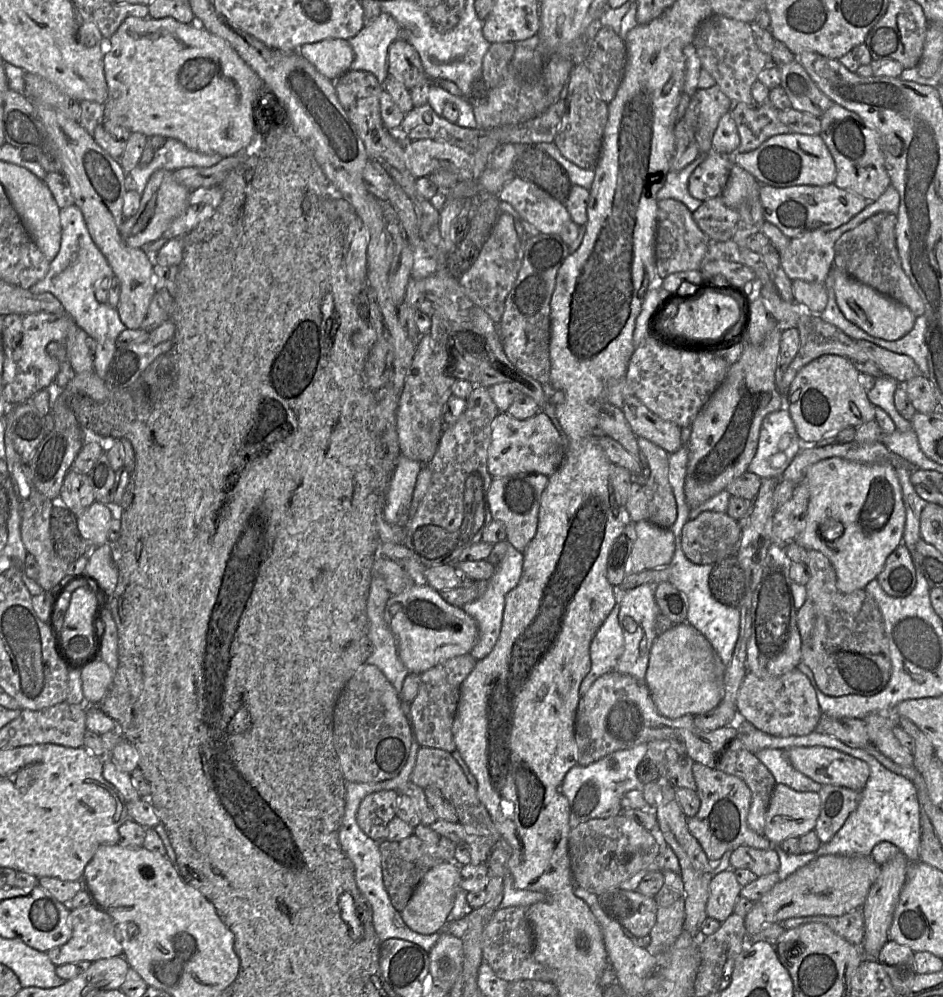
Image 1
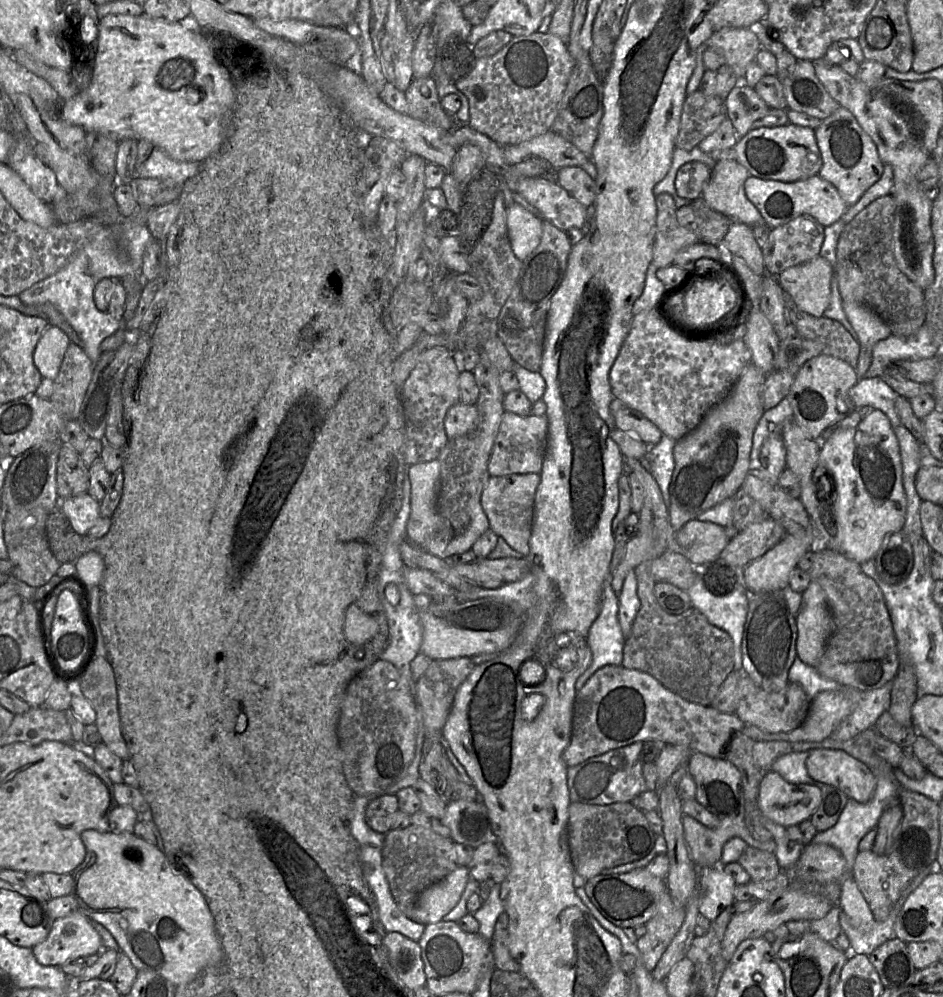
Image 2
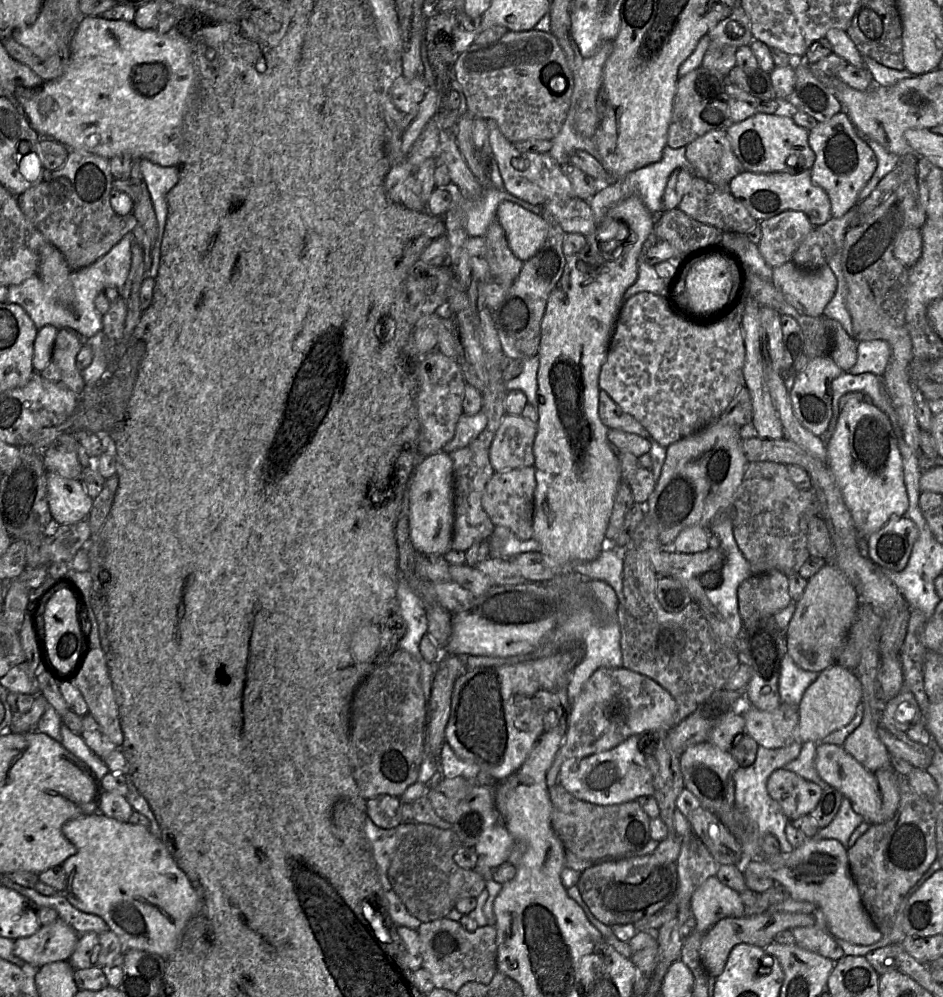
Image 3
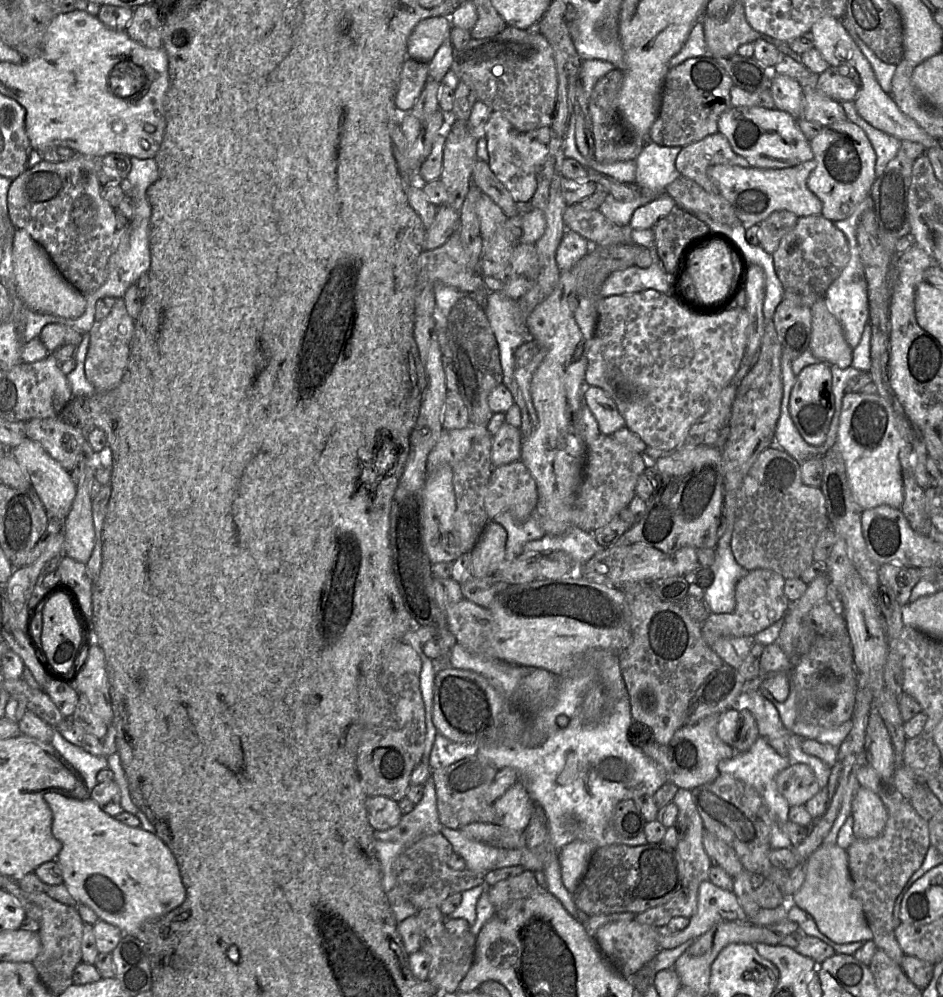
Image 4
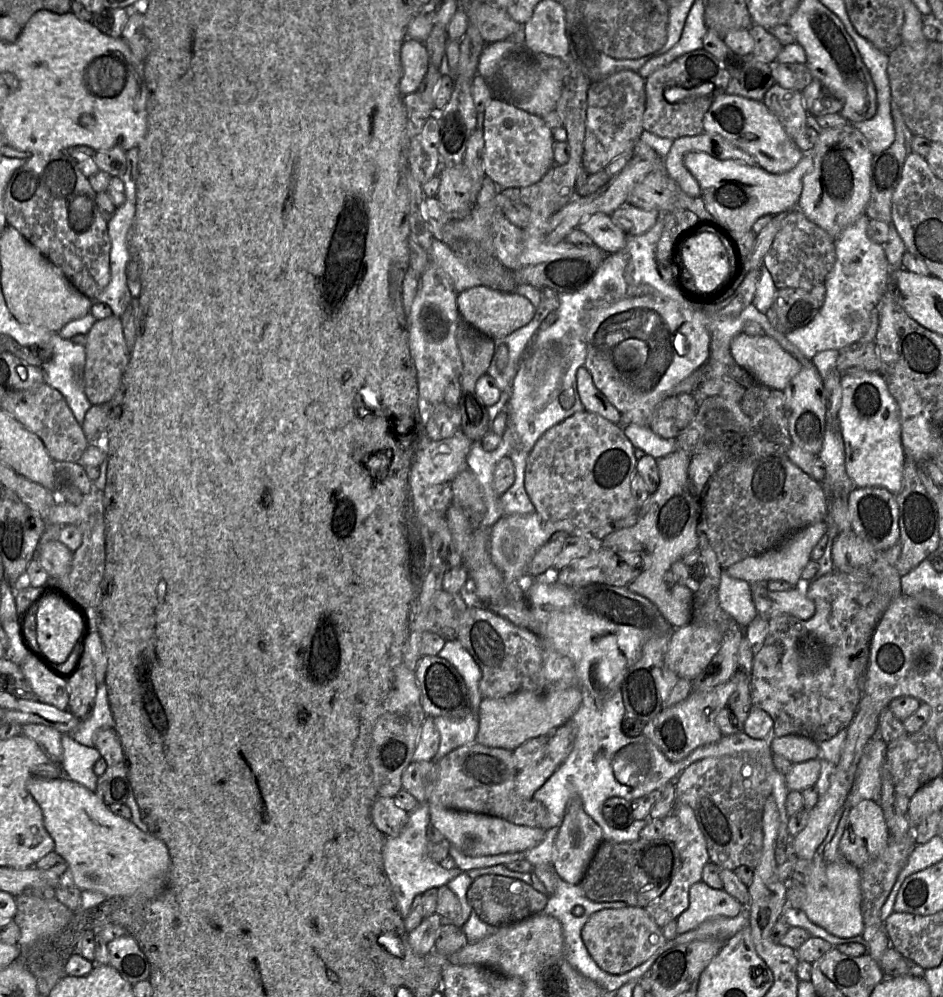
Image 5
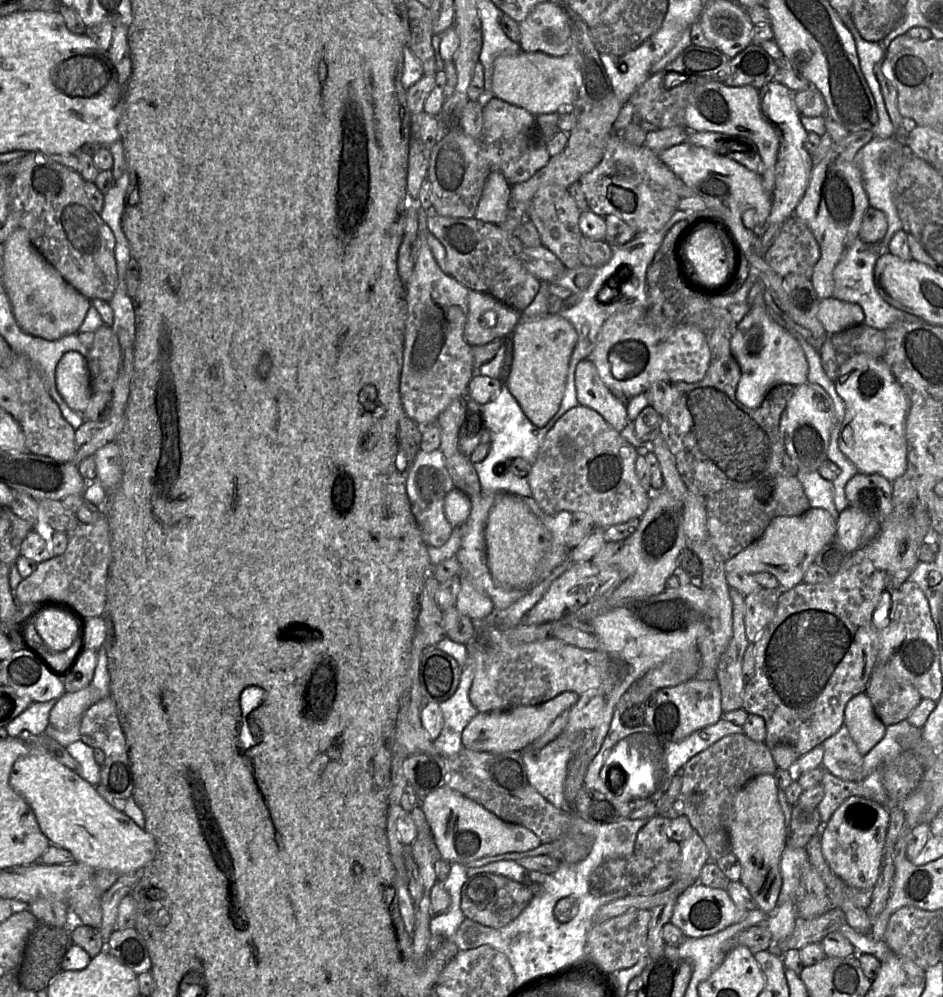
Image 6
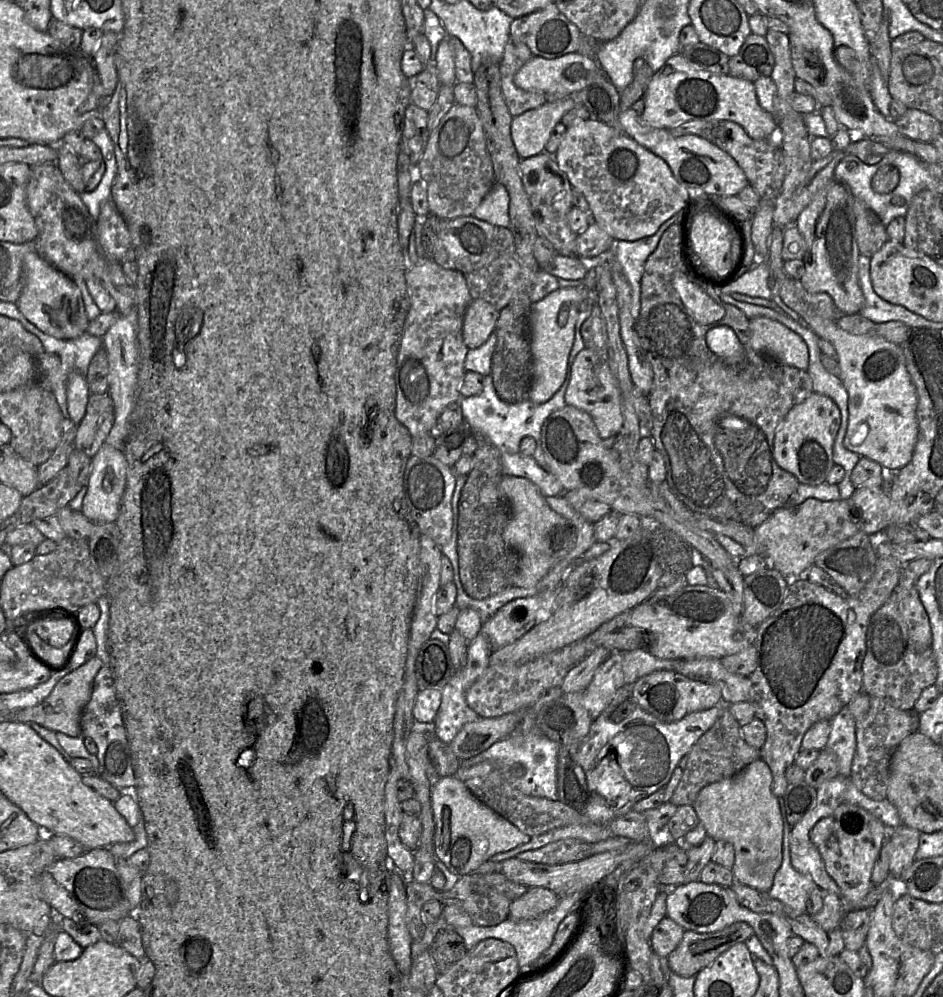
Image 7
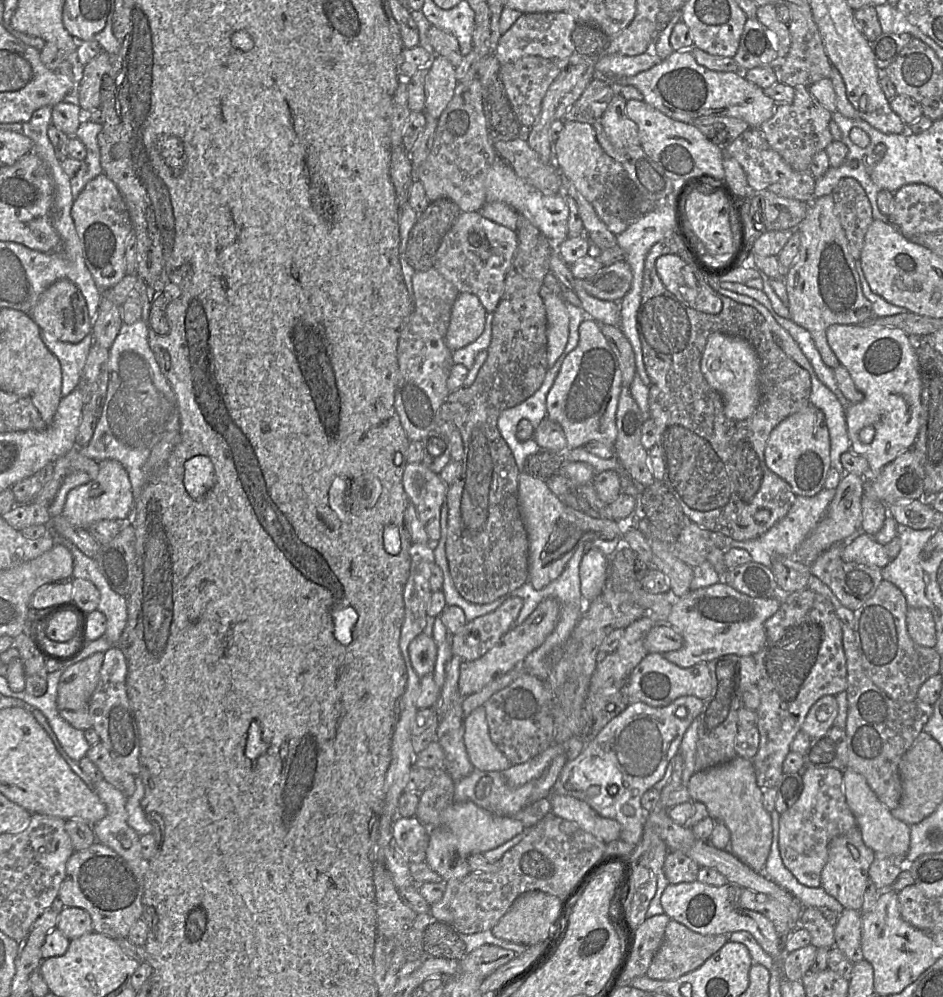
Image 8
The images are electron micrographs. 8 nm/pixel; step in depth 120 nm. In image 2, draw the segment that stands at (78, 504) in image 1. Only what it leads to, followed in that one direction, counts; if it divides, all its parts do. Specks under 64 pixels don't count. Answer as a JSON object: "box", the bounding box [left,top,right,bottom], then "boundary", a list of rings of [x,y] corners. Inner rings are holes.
{"box":[56,443,89,499],"boundary":[[[66,443],[61,444],[59,451],[56,485],[60,499],[86,493],[89,487],[88,466],[79,452]]]}

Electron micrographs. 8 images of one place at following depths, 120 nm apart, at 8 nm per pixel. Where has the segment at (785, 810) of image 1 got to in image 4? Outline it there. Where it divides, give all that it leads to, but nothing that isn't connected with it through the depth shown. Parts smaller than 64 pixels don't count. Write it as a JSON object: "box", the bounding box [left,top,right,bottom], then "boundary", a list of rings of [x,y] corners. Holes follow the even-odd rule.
{"box":[775,764,820,806],"boundary":[[[790,764],[775,778],[779,793],[790,806],[805,805],[820,787],[812,769],[806,764]]]}

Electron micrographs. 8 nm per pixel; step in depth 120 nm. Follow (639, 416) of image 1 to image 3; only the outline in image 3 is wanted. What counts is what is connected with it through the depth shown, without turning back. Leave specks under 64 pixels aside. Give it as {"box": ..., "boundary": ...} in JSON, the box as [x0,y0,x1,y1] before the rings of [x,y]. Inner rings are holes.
{"box":[599,391,650,439],"boundary":[[[605,391],[599,393],[599,415],[609,430],[621,430],[650,439],[648,431],[632,415],[625,412]]]}

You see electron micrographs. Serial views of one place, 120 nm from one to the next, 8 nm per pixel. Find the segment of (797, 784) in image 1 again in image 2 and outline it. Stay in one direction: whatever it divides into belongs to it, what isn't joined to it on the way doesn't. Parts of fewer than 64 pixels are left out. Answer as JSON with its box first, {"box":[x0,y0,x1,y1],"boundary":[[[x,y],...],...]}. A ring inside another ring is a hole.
{"box":[772,751,827,791],"boundary":[[[809,751],[791,752],[778,757],[772,764],[772,771],[777,772],[787,782],[792,784],[809,784],[820,788],[821,791],[827,790],[824,783],[814,780],[808,774],[806,759]]]}

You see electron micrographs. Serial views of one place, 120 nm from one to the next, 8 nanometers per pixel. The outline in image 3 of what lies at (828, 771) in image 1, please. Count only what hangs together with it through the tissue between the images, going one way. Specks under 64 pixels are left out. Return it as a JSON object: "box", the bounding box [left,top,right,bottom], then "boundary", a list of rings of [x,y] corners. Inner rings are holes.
{"box":[815,743,882,825],"boundary":[[[816,743],[815,768],[823,781],[849,799],[854,811],[863,817],[864,822],[869,825],[877,824],[882,799],[879,784],[873,772],[854,759],[843,746],[828,743]]]}

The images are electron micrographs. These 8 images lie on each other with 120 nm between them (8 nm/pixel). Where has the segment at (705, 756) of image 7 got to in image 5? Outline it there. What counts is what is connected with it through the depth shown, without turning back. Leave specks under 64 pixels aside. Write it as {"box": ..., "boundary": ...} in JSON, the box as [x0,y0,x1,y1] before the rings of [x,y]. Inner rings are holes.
{"box":[675,751,776,870],"boundary":[[[770,751],[740,752],[707,757],[691,763],[677,776],[675,815],[682,804],[693,809],[706,840],[710,861],[720,868],[734,870],[745,865],[754,869],[760,861],[763,847],[763,810],[766,800],[772,795],[772,775],[776,769],[772,754]]]}

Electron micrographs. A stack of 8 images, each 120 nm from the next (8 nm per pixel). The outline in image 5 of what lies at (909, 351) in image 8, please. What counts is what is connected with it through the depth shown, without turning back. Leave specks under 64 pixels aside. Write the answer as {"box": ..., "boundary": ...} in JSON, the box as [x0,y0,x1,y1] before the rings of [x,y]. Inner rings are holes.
{"box":[838,372,905,495],"boundary":[[[879,372],[844,374],[840,385],[842,401],[838,421],[847,475],[855,487],[883,487],[896,495],[902,486],[905,459],[896,401]]]}

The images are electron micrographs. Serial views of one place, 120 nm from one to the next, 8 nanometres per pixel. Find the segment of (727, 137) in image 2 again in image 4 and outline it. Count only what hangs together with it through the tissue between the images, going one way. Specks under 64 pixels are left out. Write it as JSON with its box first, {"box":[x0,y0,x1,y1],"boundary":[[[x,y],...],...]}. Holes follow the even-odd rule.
{"box":[675,132,750,193],"boundary":[[[720,132],[682,147],[675,162],[682,177],[693,180],[711,193],[718,193],[718,189],[707,170],[718,164],[750,166],[746,158],[733,151],[727,137]]]}

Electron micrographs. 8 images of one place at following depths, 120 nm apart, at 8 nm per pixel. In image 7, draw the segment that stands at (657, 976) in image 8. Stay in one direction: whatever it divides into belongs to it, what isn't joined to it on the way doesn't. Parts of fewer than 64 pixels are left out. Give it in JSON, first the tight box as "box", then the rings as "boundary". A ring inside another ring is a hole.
{"box":[667,922,754,977],"boundary":[[[735,922],[710,933],[685,930],[680,944],[667,957],[669,968],[682,977],[696,976],[734,944],[753,935],[754,929],[746,922]]]}

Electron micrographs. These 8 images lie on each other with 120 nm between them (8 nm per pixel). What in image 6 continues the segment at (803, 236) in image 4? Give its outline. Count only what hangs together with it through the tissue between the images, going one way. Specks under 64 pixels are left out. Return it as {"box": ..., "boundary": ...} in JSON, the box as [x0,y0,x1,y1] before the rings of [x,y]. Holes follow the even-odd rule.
{"box":[765,215,820,279],"boundary":[[[794,215],[781,226],[778,237],[765,253],[767,263],[781,277],[797,273],[809,279],[820,256],[812,231]]]}

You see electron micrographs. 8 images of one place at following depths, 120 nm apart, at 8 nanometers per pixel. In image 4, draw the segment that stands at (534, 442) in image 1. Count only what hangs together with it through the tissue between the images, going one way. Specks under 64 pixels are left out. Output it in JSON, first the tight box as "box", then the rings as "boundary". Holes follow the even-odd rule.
{"box":[491,422,523,467],"boundary":[[[503,422],[493,435],[491,462],[494,467],[521,459],[523,437],[518,427]]]}

